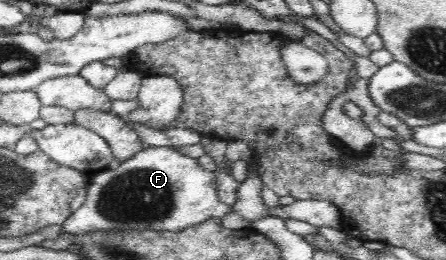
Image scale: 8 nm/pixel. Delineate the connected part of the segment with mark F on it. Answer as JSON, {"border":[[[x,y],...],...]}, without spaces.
{"border":[[[148,146],[134,157],[122,162],[115,170],[109,168],[90,174],[87,198],[62,224],[62,232],[87,234],[87,232],[111,232],[119,230],[158,230],[159,232],[179,232],[201,224],[212,218],[223,218],[229,211],[235,211],[219,199],[215,172],[199,165],[191,158],[172,146]]]}

